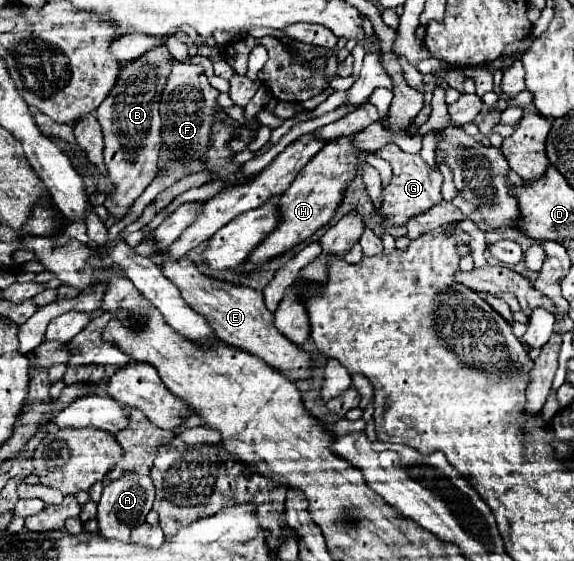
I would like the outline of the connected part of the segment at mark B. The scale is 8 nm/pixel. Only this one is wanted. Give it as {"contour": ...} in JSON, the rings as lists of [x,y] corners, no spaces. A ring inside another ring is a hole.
{"contour":[[[158,46],[146,52],[142,58],[126,64],[120,72],[116,86],[94,112],[96,120],[102,126],[104,164],[108,168],[108,178],[114,186],[104,206],[116,220],[122,220],[128,214],[134,200],[148,188],[148,184],[154,180],[154,172],[158,170],[160,152],[162,152],[160,150],[162,124],[158,116],[158,104],[160,104],[160,94],[170,74],[172,62],[174,60],[170,58],[166,46]]]}

